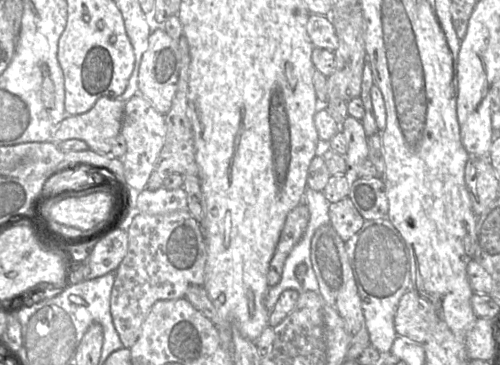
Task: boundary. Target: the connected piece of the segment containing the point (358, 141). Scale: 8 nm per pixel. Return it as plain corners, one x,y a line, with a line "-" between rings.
348,116
341,124
341,132
347,141
345,161
349,171
355,171
368,158
367,135
362,121

